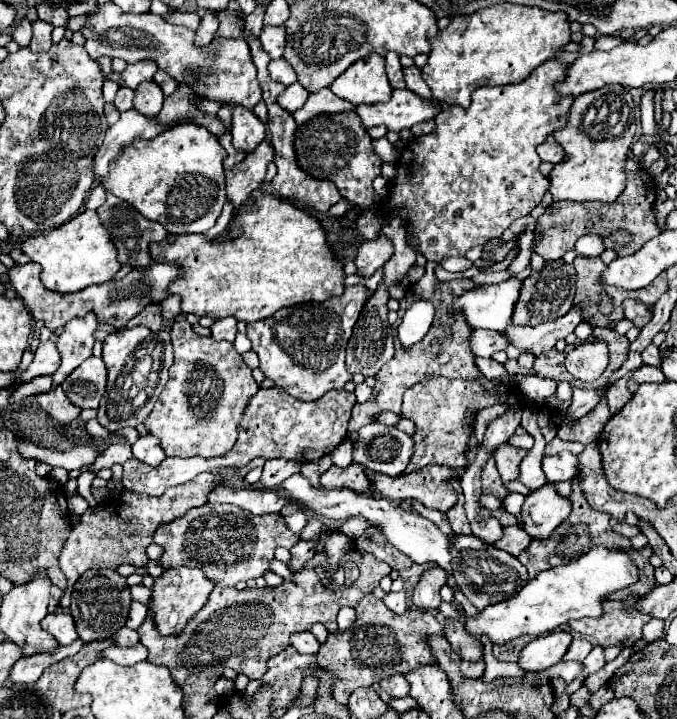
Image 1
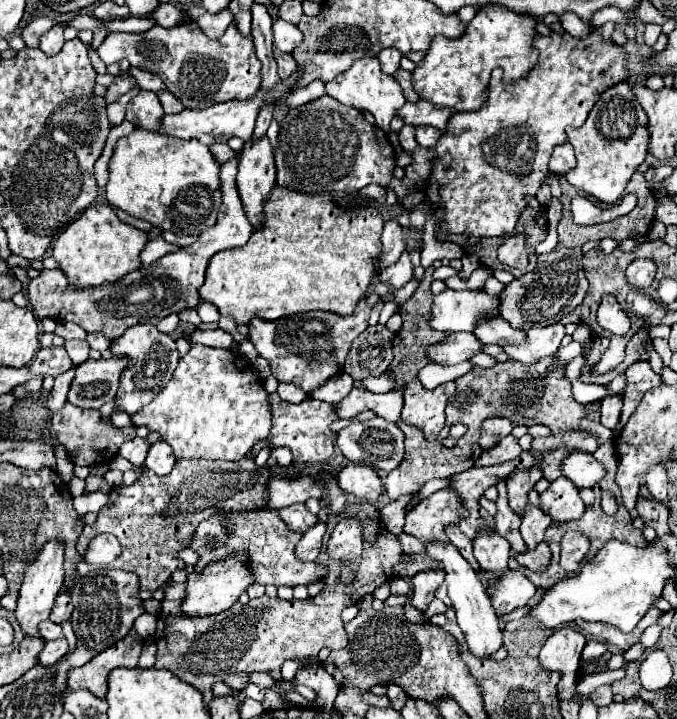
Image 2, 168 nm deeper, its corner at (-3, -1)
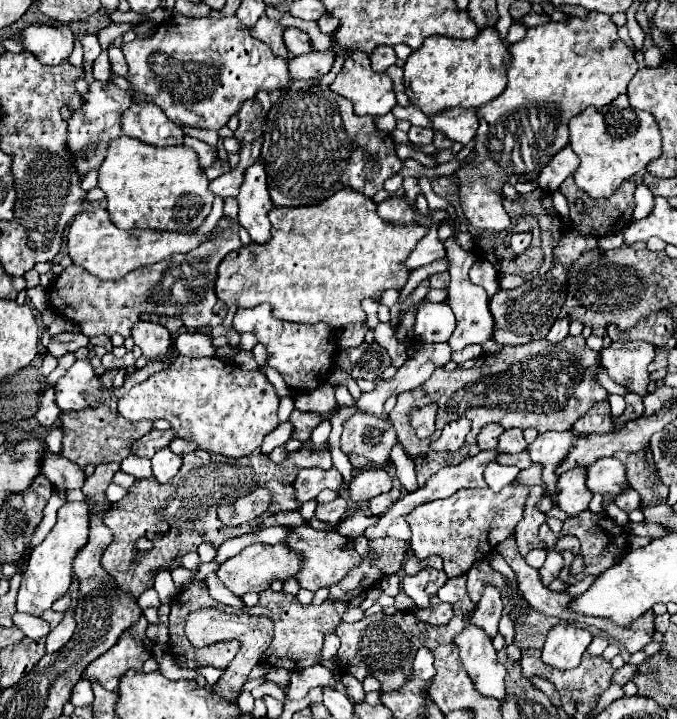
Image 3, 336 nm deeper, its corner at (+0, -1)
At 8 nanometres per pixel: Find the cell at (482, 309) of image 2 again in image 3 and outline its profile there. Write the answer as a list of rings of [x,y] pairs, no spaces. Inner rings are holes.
[[[429,303],[419,305],[415,315],[415,339],[421,343],[449,341],[455,329],[455,315],[447,303]]]

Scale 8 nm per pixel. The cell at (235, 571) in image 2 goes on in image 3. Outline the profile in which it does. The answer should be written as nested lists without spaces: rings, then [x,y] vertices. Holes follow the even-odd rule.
[[[253,543],[253,545],[245,547],[241,553],[237,553],[235,557],[221,563],[217,575],[225,583],[225,587],[229,591],[233,591],[233,595],[241,597],[243,593],[249,593],[249,591],[261,593],[261,591],[269,589],[275,579],[287,581],[287,579],[295,577],[295,573],[299,569],[301,569],[301,555],[295,553],[291,547],[287,547],[285,543],[277,543],[277,545]]]

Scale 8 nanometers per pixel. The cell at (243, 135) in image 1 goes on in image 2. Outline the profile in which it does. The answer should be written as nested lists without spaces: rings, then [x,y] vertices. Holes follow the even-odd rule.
[[[268,137],[262,141],[246,141],[238,159],[238,193],[244,203],[246,217],[254,227],[262,223],[262,203],[276,183],[274,151]]]

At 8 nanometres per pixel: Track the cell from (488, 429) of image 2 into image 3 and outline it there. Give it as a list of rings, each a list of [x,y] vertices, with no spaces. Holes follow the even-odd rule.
[[[497,423],[485,425],[485,427],[479,431],[479,435],[477,435],[477,447],[479,447],[481,451],[485,451],[485,449],[495,449],[495,447],[497,447],[497,441],[499,441],[499,435],[501,435],[503,431],[505,431],[505,429],[503,429],[501,425],[497,425]]]

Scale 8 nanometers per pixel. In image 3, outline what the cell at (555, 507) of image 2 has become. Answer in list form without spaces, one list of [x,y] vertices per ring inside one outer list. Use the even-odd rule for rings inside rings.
[[[571,469],[561,473],[559,477],[559,493],[555,495],[555,503],[567,515],[575,517],[587,509],[593,493],[587,489],[587,469]]]

